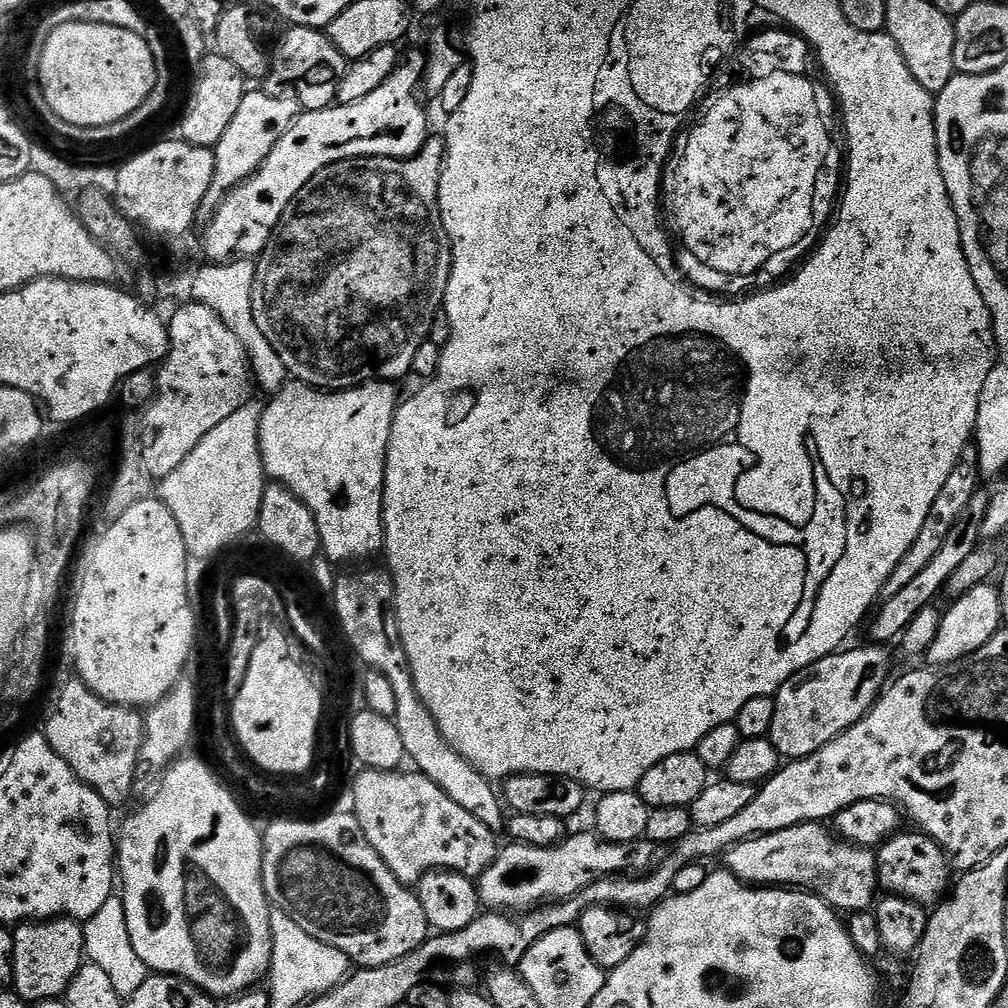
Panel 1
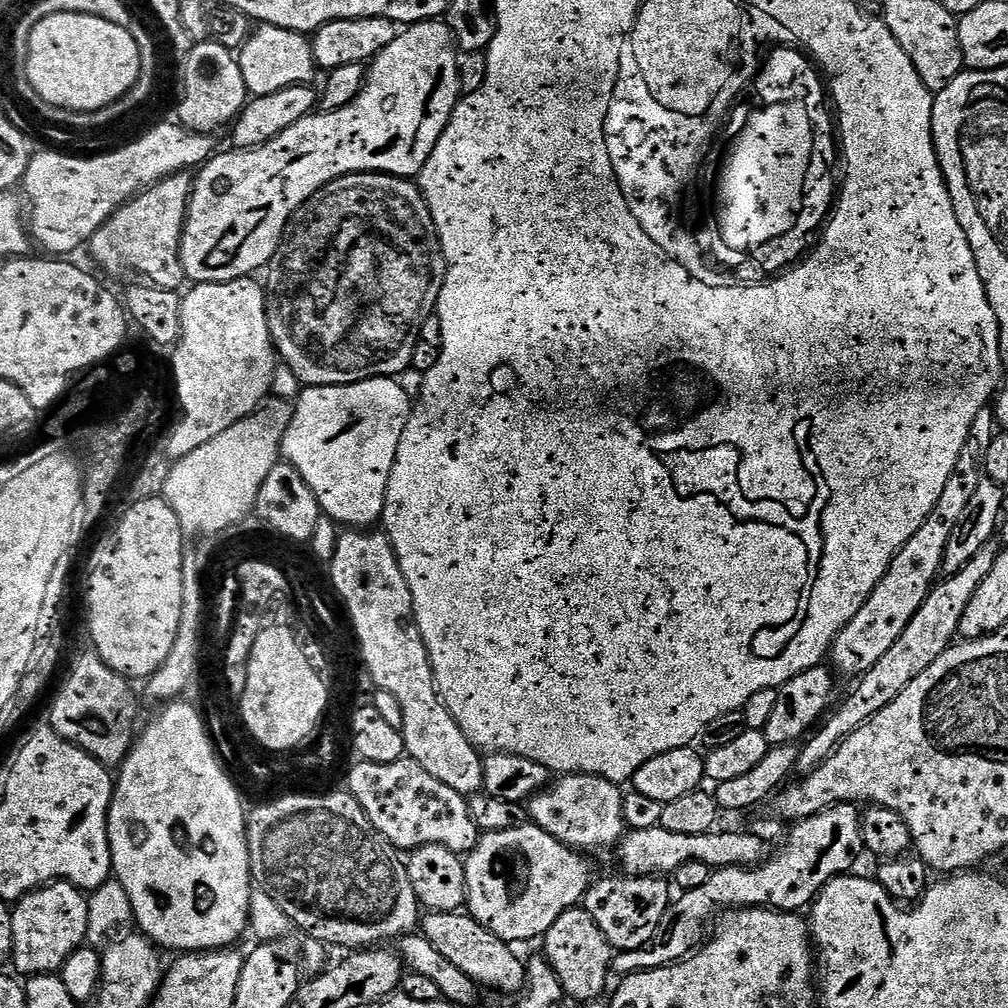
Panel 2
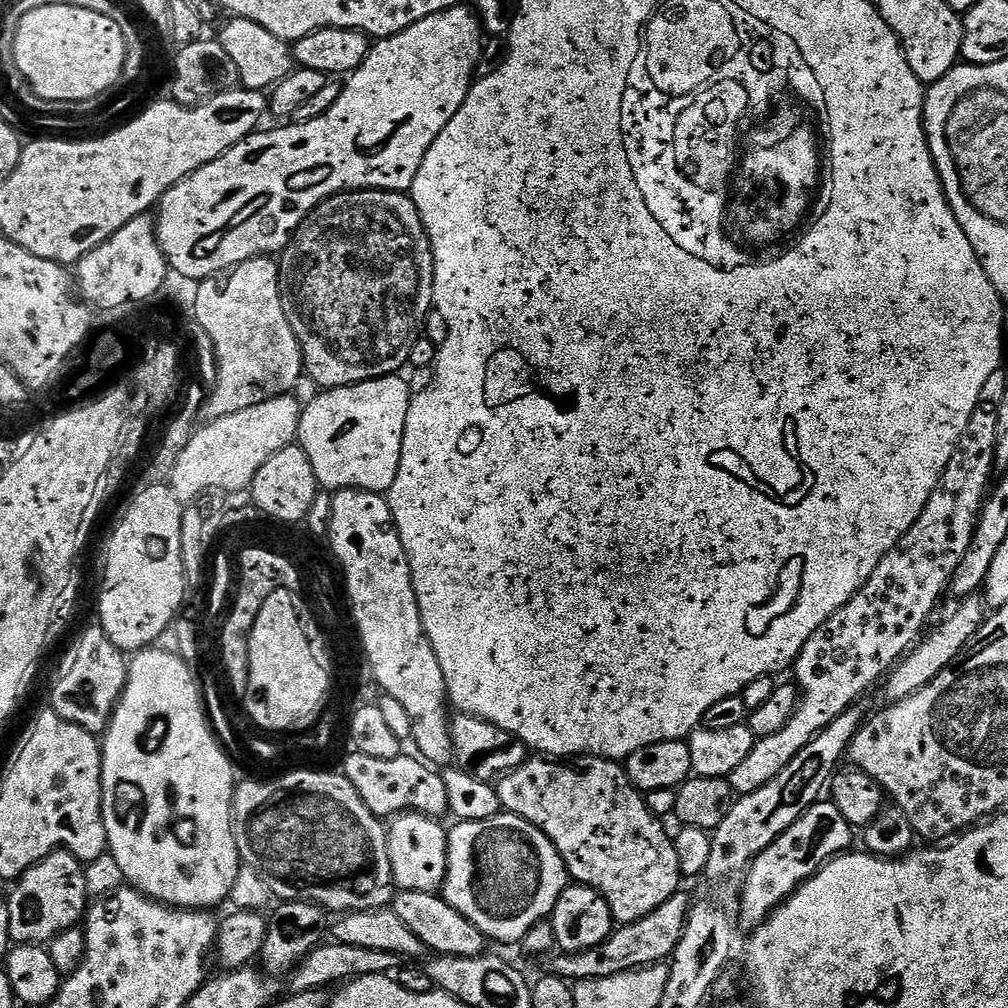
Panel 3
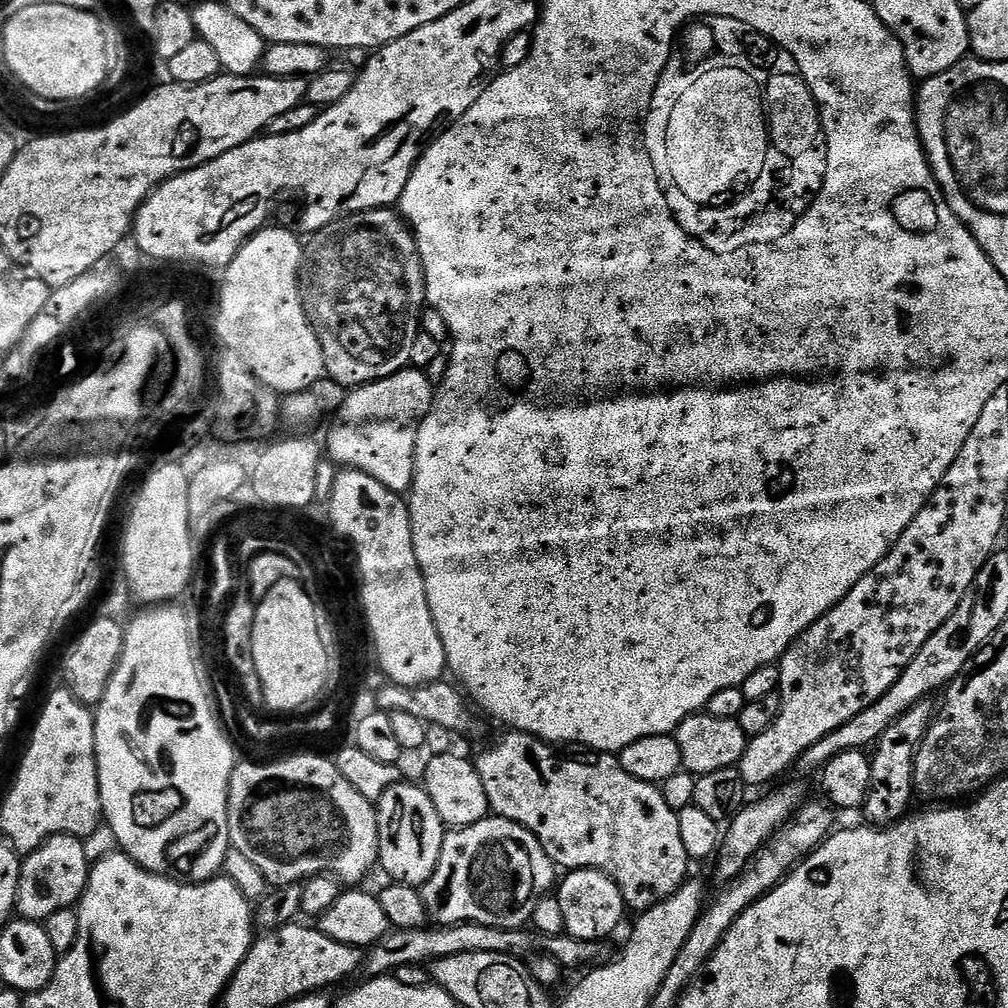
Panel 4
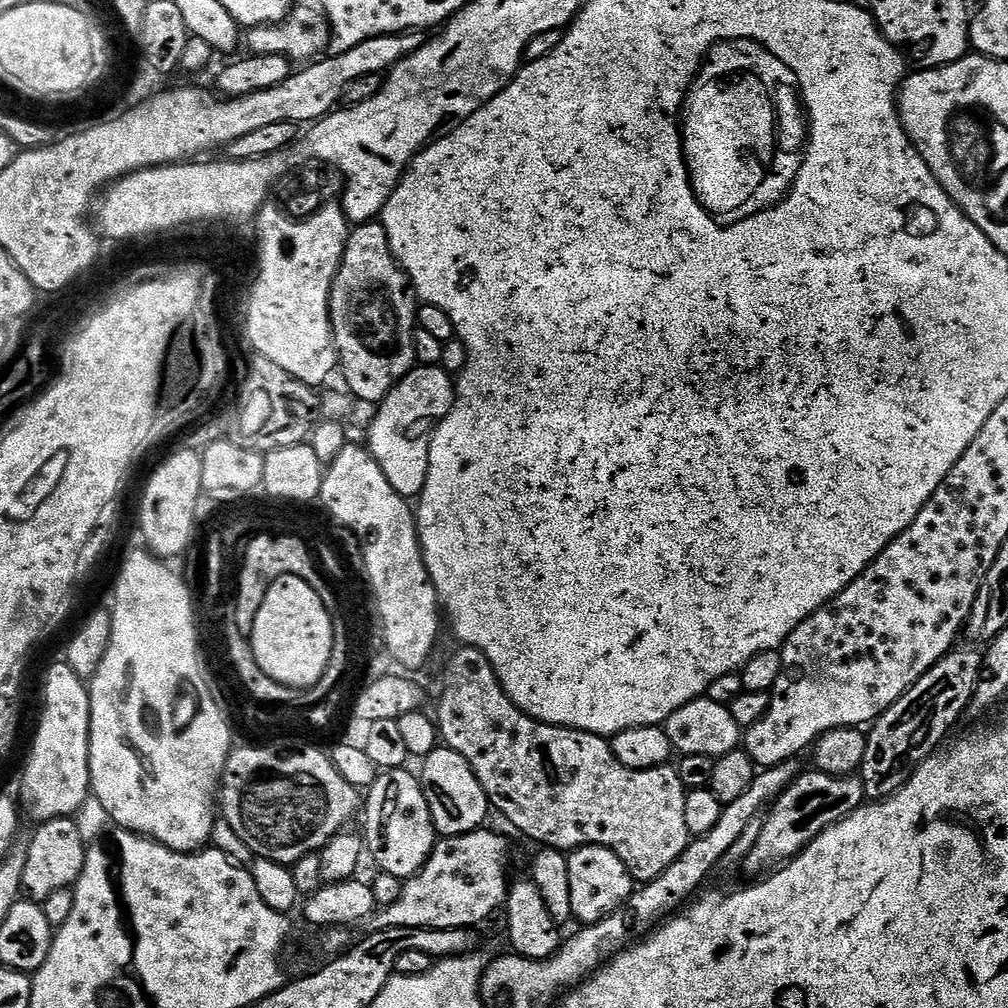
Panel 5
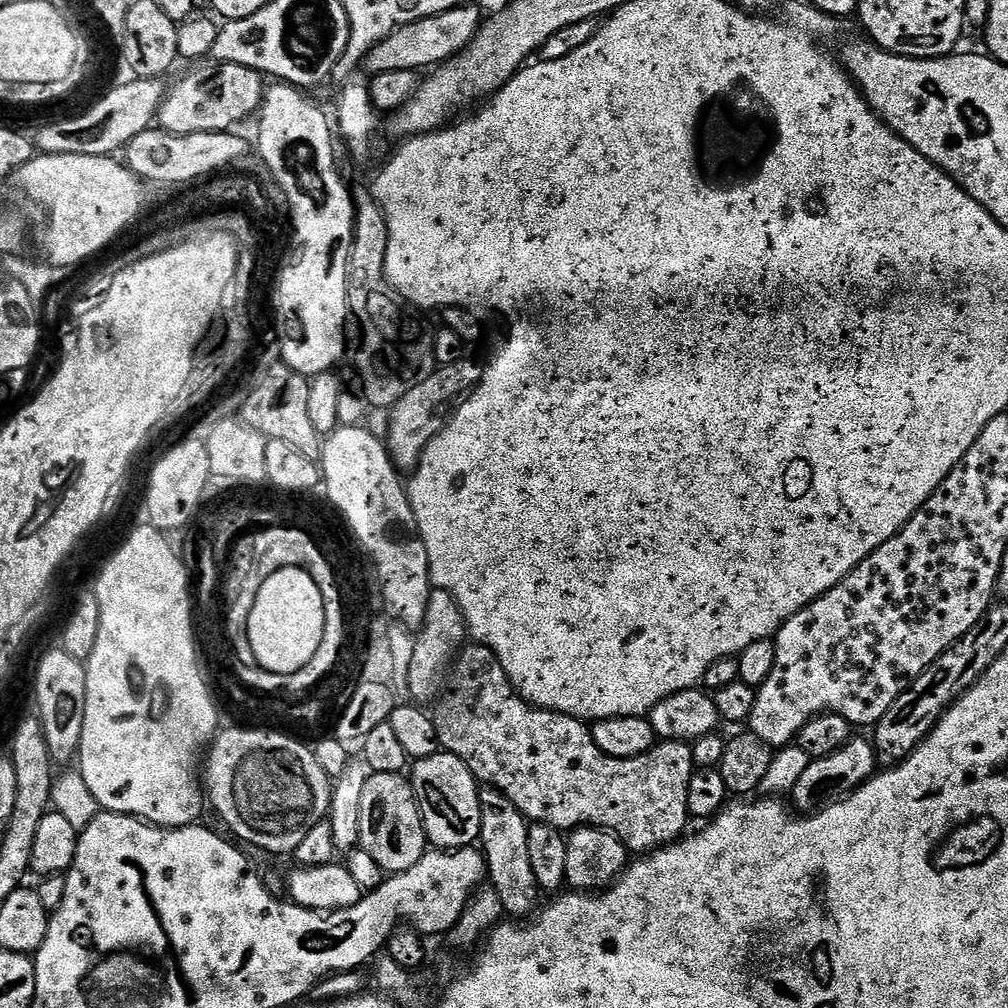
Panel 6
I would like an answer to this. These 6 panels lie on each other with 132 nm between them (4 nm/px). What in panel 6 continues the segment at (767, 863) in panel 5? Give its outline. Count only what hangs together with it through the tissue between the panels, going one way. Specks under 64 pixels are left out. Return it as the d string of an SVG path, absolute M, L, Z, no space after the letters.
M856 734L842 746L838 746L834 754L826 754L817 760L808 760L805 765L792 788L791 807L797 813L811 814L819 812L821 808L835 801L845 800L851 792L859 790L876 775L876 745L871 739L863 740L860 734Z

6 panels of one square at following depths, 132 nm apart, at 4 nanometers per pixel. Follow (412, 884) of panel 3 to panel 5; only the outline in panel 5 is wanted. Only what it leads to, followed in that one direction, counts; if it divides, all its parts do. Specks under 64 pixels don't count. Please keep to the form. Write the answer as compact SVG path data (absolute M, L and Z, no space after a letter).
M407 767L381 771L372 787L367 789L362 804L362 835L367 855L376 859L380 872L389 872L401 878L415 876L438 843L438 833L426 802L426 794L417 773L408 771Z

